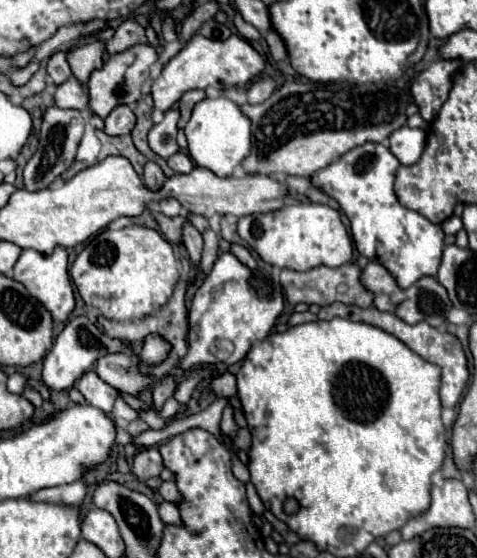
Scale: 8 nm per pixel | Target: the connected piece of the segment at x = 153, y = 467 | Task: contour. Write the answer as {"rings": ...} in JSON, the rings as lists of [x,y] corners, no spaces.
{"rings":[[[149,447],[149,449],[139,451],[133,459],[133,465],[131,465],[131,473],[135,475],[135,479],[139,483],[145,483],[147,479],[157,477],[161,471],[163,471],[163,461],[161,461],[157,447]]]}

